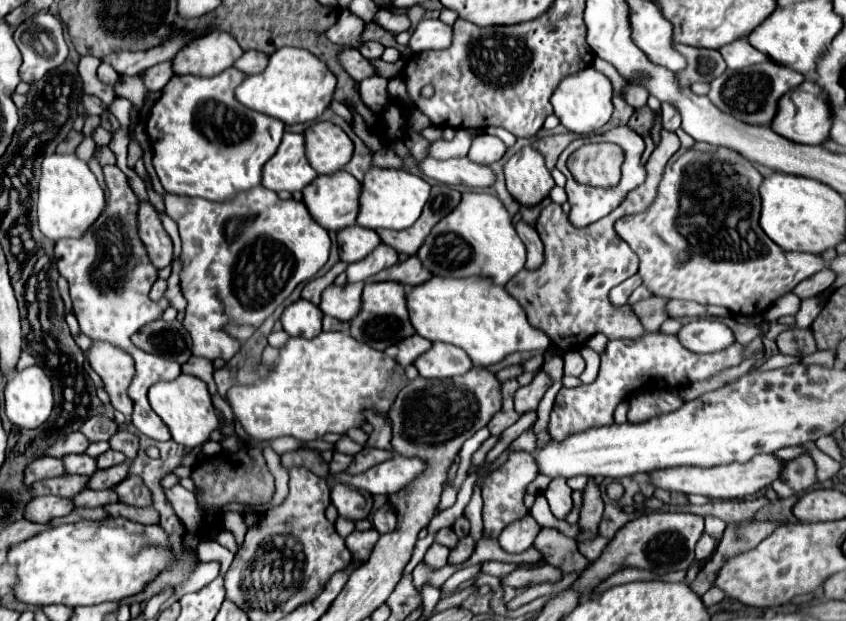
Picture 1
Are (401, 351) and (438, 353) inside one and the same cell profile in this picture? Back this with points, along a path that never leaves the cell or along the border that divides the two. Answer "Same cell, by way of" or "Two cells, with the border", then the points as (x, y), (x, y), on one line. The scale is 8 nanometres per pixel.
Two cells, with the border (413, 364), (420, 355), (423, 355), (432, 347), (432, 343)

